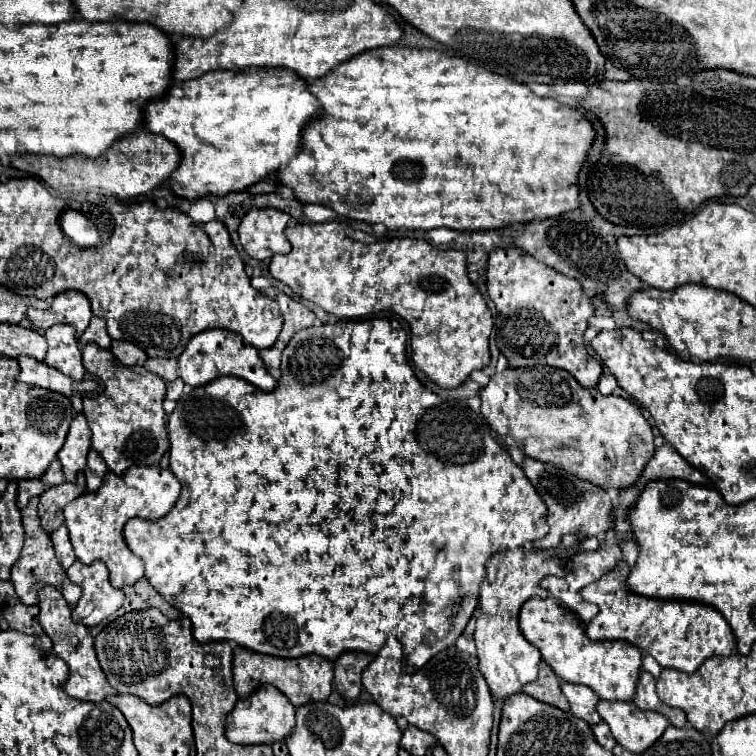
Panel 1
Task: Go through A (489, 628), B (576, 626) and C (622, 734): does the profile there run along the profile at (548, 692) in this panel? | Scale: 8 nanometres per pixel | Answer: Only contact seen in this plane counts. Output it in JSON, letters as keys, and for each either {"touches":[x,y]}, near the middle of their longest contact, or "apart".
{"A":{"touches":[535,678]},"B":{"touches":[552,669]},"C":"apart"}

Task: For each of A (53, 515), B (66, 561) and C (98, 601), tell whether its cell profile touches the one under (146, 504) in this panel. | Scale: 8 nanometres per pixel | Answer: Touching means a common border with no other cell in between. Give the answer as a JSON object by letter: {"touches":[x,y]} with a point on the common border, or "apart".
{"A":{"touches":[68,503]},"B":{"touches":[70,541]},"C":{"touches":[106,568]}}

